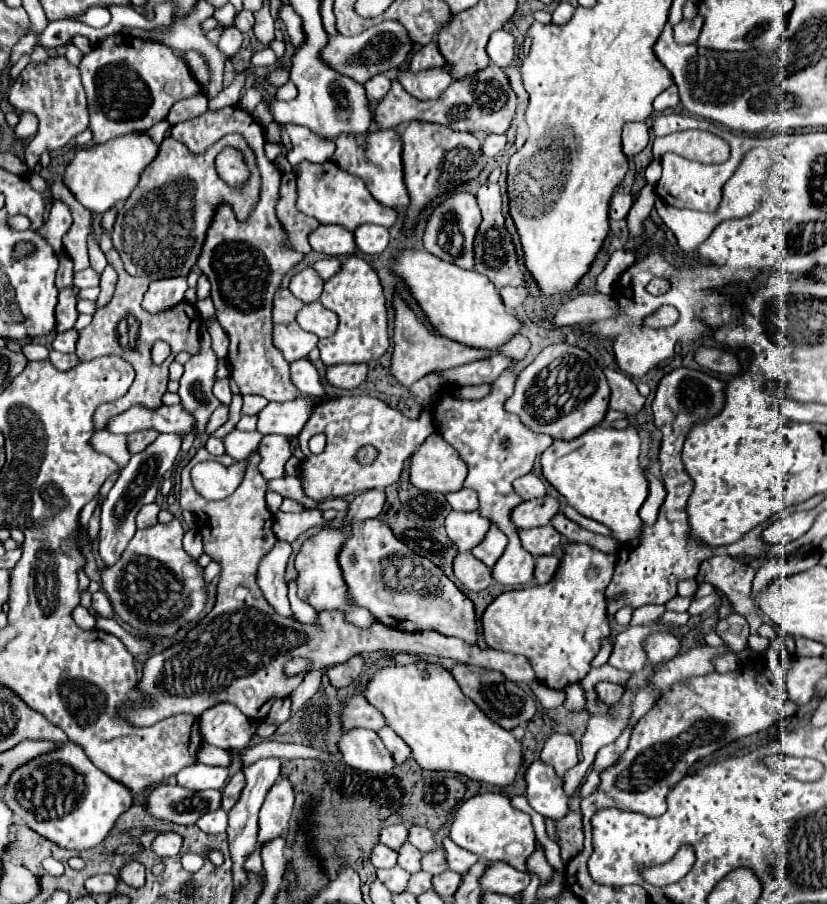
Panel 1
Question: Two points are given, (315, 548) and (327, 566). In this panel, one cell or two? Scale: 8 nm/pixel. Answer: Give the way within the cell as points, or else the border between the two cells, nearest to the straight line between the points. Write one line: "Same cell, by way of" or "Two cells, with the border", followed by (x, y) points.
Same cell, by way of (318, 559)

